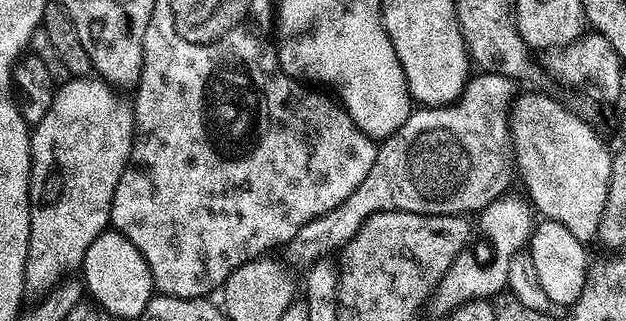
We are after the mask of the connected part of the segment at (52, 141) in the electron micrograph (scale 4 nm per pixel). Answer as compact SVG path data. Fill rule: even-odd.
M92 75L70 78L60 85L51 108L32 129L29 138L33 159L33 168L29 172L31 238L25 267L26 289L48 290L61 279L76 273L87 248L110 227L109 215L111 202L115 198L115 186L119 186L119 178L129 165L135 135L133 105L117 92L120 91L108 80Z

